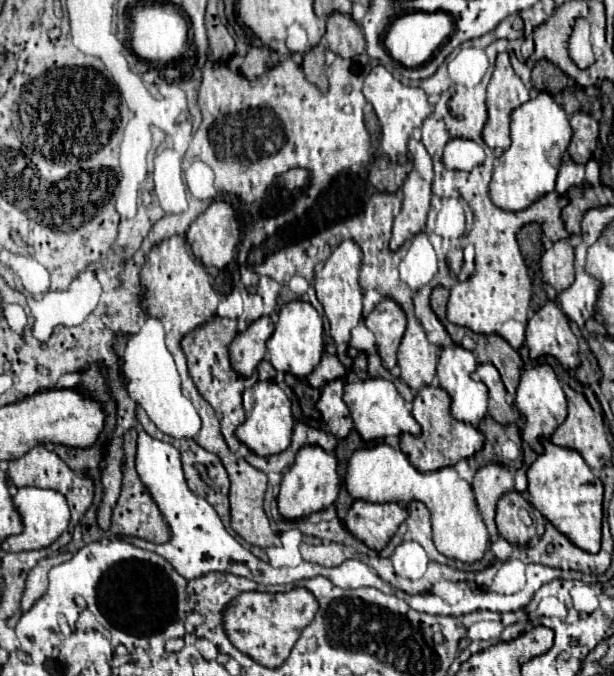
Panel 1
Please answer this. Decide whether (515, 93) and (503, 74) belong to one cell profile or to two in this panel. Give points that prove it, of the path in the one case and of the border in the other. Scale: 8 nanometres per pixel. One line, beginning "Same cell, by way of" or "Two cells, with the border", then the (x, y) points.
Same cell, by way of (511, 84)

